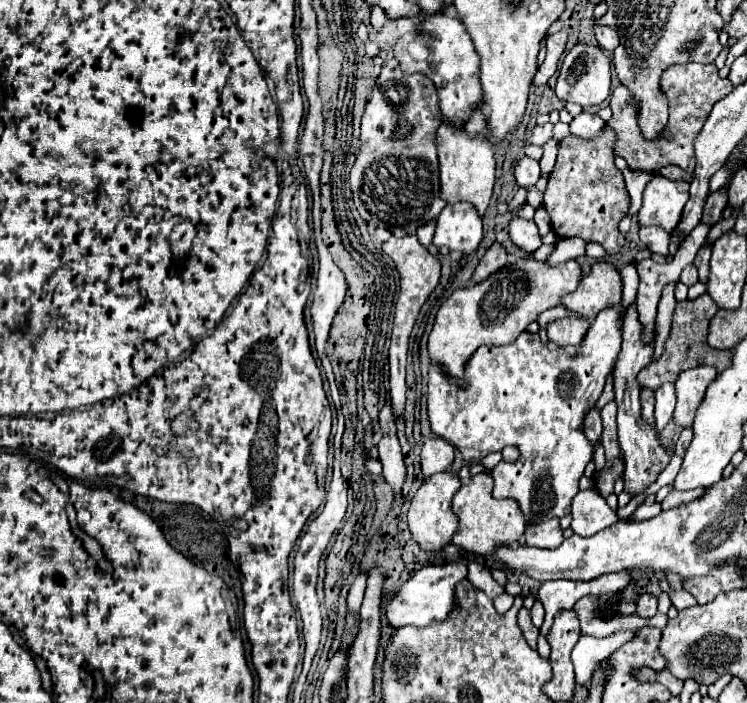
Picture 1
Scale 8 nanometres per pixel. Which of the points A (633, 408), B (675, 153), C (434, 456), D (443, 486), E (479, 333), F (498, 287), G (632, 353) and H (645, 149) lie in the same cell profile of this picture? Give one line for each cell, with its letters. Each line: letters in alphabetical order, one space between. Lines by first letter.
A G
B H
C
D
E F

